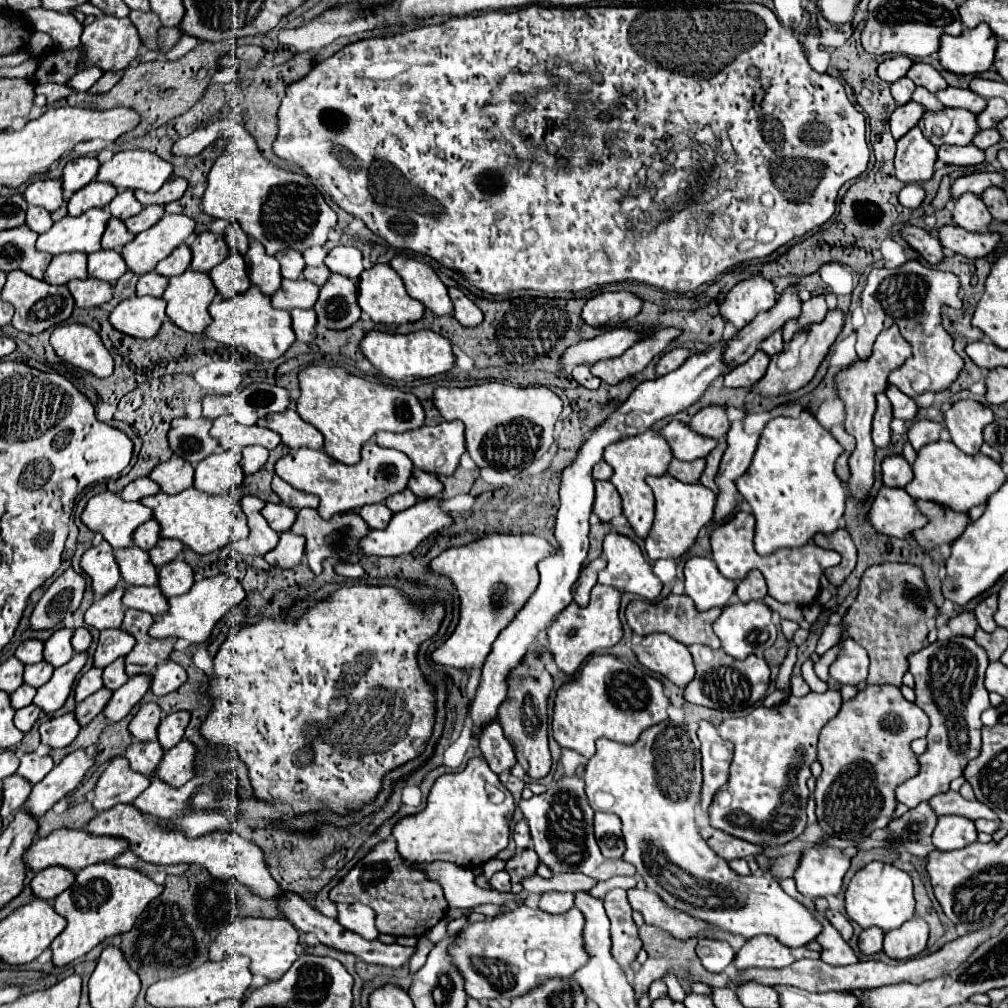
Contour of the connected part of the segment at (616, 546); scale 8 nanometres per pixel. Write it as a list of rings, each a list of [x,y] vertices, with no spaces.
[[[608,533],[606,539],[604,539],[604,553],[602,555],[608,559],[608,565],[606,565],[606,569],[602,573],[598,573],[598,583],[612,585],[622,593],[640,595],[640,597],[644,597],[648,601],[652,601],[652,599],[656,599],[660,595],[662,581],[654,575],[650,563],[644,559],[640,547],[632,539],[624,537],[620,533]]]

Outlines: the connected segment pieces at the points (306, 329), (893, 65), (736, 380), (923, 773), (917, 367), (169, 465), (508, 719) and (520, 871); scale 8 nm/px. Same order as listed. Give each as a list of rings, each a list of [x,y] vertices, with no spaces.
[[[292,309],[290,311],[294,321],[294,333],[298,341],[312,341],[316,337],[316,313],[314,309]]]
[[[896,55],[896,57],[890,57],[886,59],[880,67],[878,67],[878,77],[884,79],[886,83],[894,83],[898,81],[900,77],[904,77],[908,73],[912,65],[912,59],[906,57],[906,55]]]
[[[758,349],[744,365],[738,365],[728,375],[724,375],[724,385],[726,387],[752,387],[764,377],[768,363],[770,363],[770,357]]]
[[[952,637],[950,641],[936,641],[924,647],[910,655],[908,661],[916,681],[916,705],[930,717],[930,729],[926,735],[928,749],[918,757],[920,773],[897,787],[896,800],[908,807],[916,807],[922,797],[920,789],[926,789],[926,785],[942,785],[948,791],[950,781],[962,777],[966,763],[980,753],[980,715],[990,707],[988,691],[982,683],[988,657],[974,639]]]
[[[908,261],[898,269],[872,269],[872,273],[868,275],[868,283],[862,291],[862,311],[866,321],[856,331],[858,359],[868,359],[878,333],[892,327],[894,323],[900,327],[902,337],[912,345],[912,357],[906,361],[906,365],[890,373],[888,383],[896,385],[908,397],[944,391],[964,367],[964,361],[952,349],[952,337],[942,327],[940,315],[942,307],[962,307],[958,289],[960,283],[956,275],[930,269],[926,265],[920,265],[918,261]]]
[[[172,457],[160,465],[148,475],[152,481],[160,485],[160,489],[168,495],[176,495],[188,487],[192,487],[192,477],[194,477],[194,467],[184,461],[182,457]]]
[[[544,649],[542,657],[526,655],[524,661],[510,673],[508,699],[498,709],[498,721],[504,729],[506,739],[514,747],[516,755],[526,763],[524,769],[530,779],[542,779],[550,773],[552,757],[548,751],[548,717],[546,717],[546,699],[552,689],[552,677],[546,671],[546,663],[550,659],[548,649]]]
[[[532,849],[520,851],[516,853],[510,861],[506,861],[506,871],[512,877],[512,893],[520,893],[522,891],[522,881],[526,877],[536,875],[536,867],[538,867],[538,857]]]

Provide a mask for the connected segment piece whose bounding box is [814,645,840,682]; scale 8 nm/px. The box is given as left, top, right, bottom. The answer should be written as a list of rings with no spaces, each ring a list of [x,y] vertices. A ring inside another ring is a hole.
[[[836,645],[836,647],[830,649],[828,653],[824,653],[824,655],[814,663],[814,671],[816,671],[816,675],[818,675],[822,681],[828,682],[830,663],[836,659],[838,651],[840,651],[840,645]]]

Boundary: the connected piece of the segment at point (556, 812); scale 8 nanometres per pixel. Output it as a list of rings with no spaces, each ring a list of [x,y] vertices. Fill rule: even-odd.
[[[566,775],[560,781],[556,781],[556,789],[548,789],[544,795],[534,795],[532,799],[522,799],[518,807],[528,821],[530,835],[534,841],[534,851],[538,853],[540,861],[550,867],[552,873],[576,871],[596,881],[606,881],[616,875],[626,875],[626,877],[636,875],[634,865],[622,859],[602,857],[598,843],[594,839],[594,827],[592,827],[594,811],[588,805],[582,777]]]

